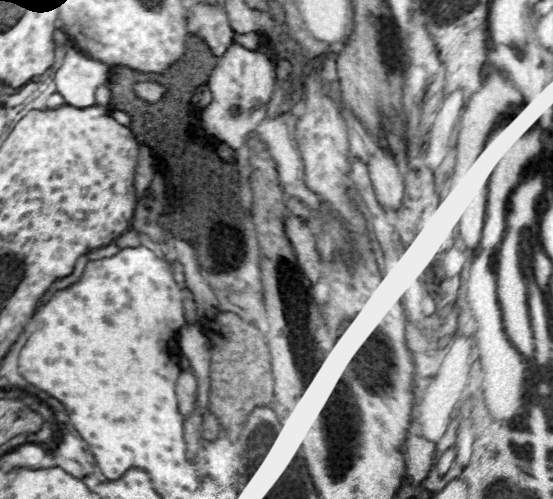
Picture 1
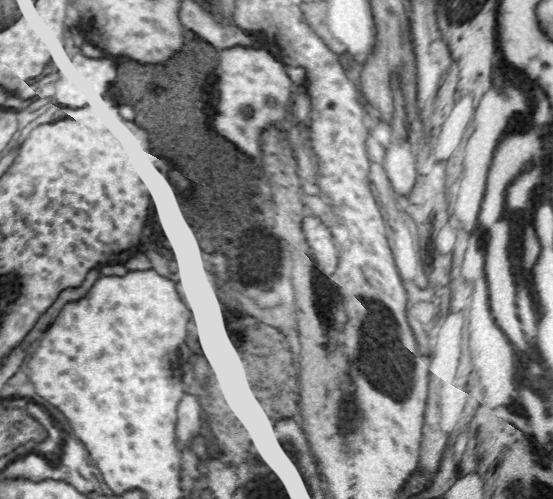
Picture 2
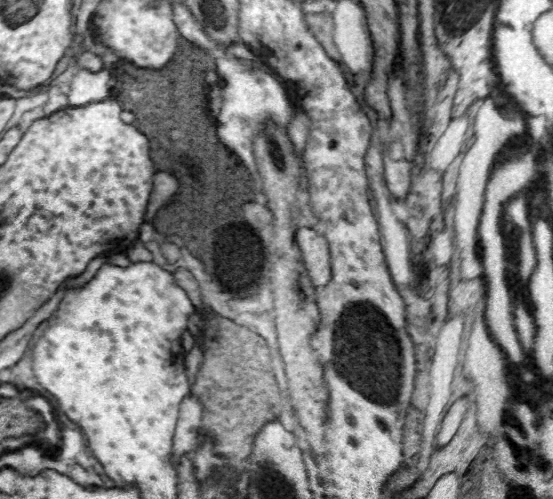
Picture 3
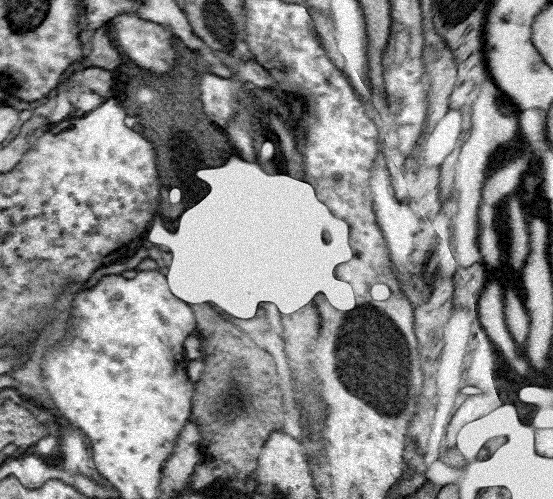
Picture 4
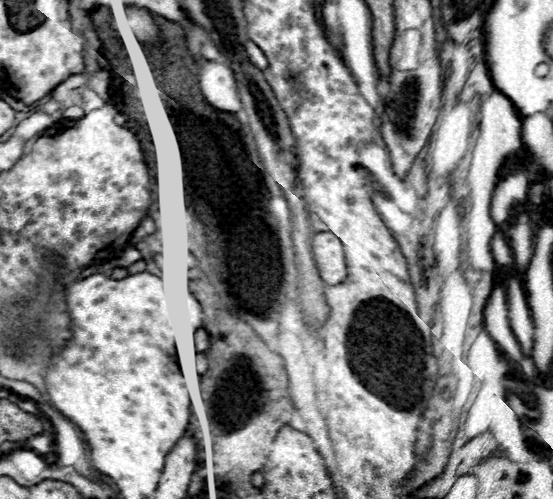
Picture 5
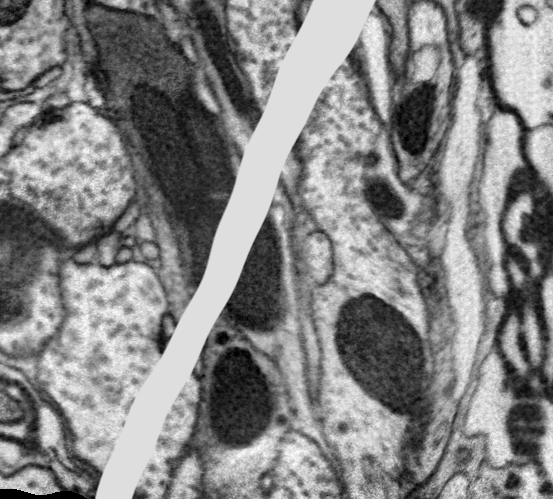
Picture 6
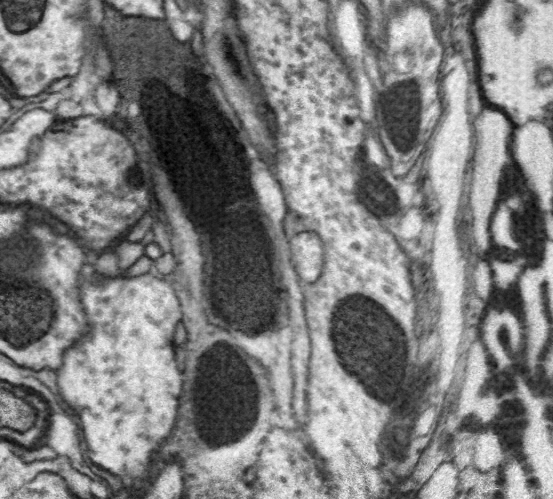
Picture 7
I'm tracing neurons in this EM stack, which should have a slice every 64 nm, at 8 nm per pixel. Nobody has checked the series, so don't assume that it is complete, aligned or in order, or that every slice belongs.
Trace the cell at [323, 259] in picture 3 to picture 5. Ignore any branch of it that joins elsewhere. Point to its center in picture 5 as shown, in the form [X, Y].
[328, 251]

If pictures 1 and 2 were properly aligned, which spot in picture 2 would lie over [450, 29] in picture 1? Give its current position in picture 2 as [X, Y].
[462, 26]

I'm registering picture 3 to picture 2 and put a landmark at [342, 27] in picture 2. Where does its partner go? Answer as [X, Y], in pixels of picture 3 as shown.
[340, 38]

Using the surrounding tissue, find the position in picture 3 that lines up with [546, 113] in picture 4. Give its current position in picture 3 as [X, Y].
[550, 122]

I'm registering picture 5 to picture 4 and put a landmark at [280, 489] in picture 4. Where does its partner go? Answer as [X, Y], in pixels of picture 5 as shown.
[289, 484]

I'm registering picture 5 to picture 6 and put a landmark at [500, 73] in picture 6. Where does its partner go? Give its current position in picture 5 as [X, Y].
[493, 62]

